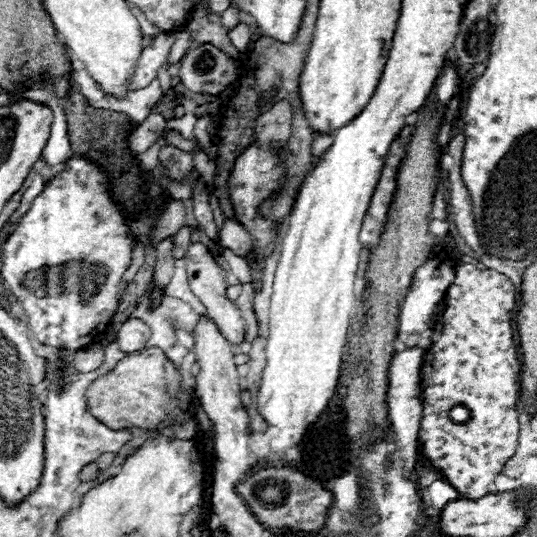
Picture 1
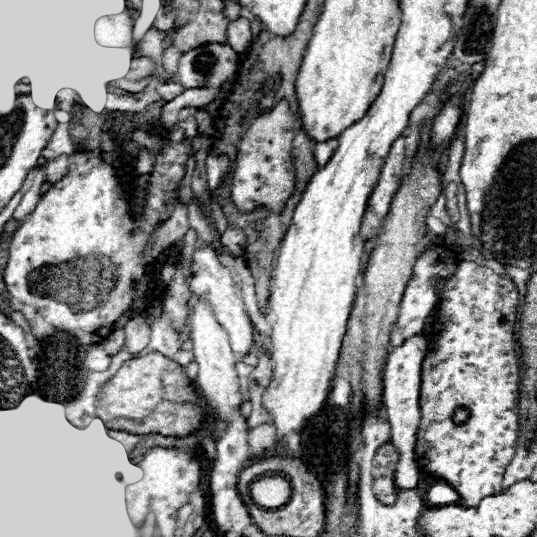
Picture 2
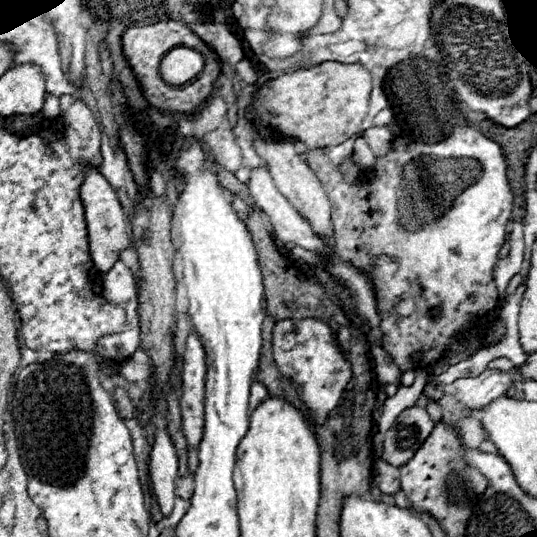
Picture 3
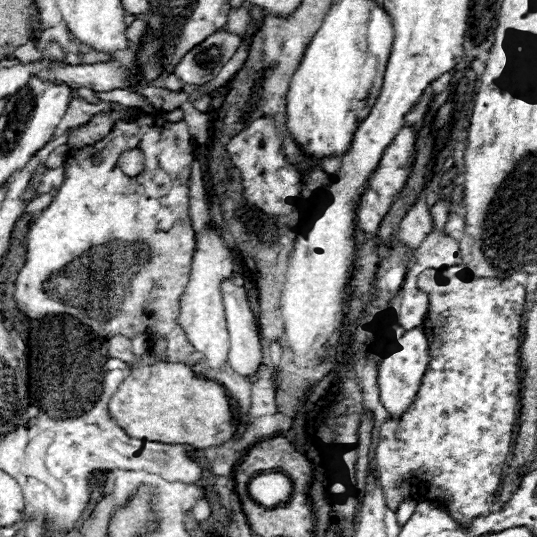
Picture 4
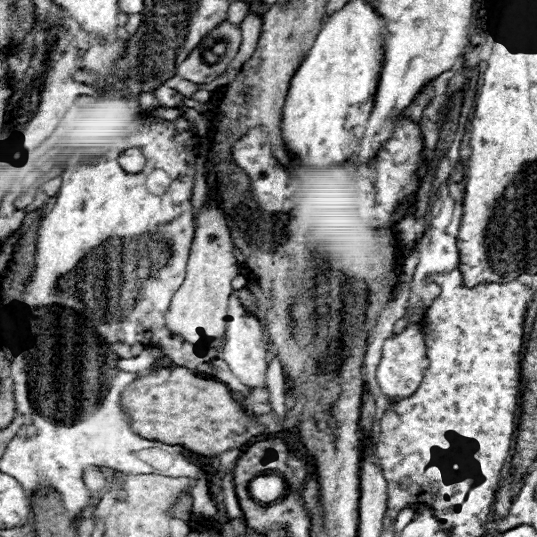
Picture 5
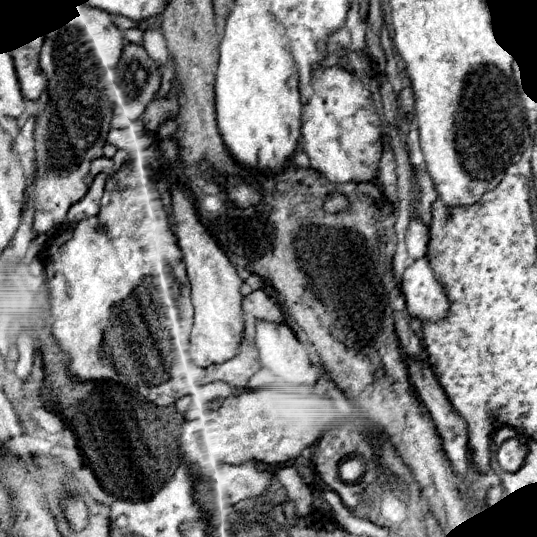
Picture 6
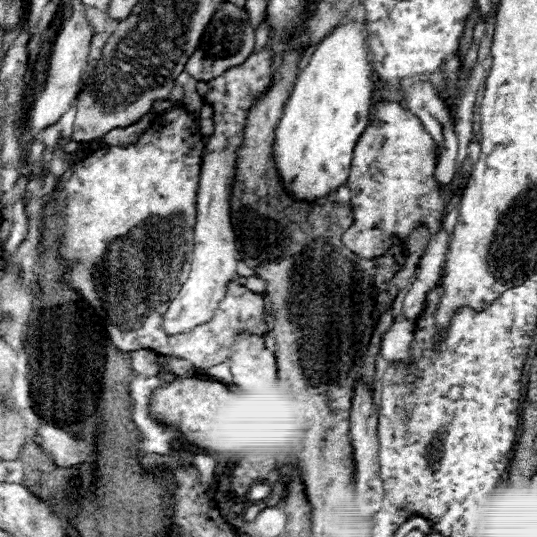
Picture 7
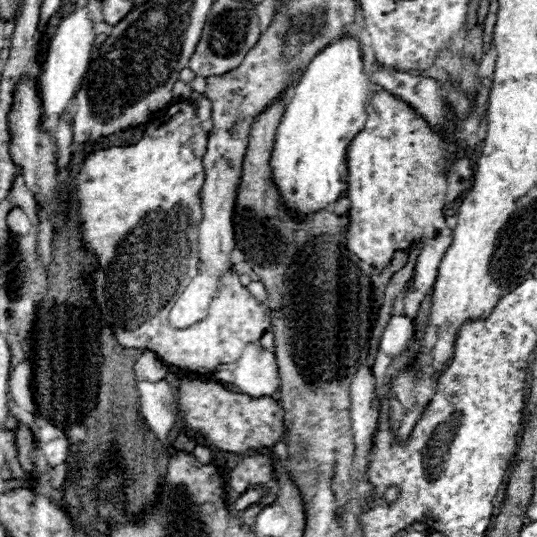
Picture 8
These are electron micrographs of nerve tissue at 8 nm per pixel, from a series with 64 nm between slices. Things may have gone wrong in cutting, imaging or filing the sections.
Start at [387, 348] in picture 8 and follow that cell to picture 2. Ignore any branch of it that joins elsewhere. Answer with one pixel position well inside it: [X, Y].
[402, 373]

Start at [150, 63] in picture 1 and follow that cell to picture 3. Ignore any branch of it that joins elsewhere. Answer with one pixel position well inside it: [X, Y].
[471, 393]

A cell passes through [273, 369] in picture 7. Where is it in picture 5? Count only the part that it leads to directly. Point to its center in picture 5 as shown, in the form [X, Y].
[245, 353]

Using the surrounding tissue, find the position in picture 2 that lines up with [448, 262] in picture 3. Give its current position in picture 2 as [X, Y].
[100, 206]

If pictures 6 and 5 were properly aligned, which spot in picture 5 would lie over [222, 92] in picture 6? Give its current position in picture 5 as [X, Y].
[296, 92]

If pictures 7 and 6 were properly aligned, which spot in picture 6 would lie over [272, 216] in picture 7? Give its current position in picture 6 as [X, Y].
[250, 216]

